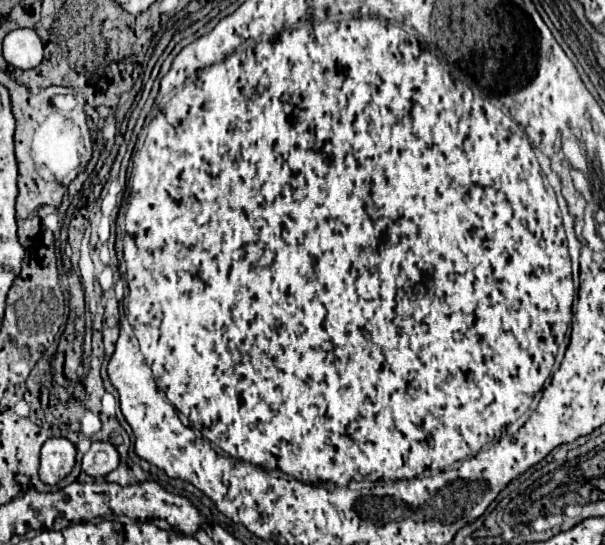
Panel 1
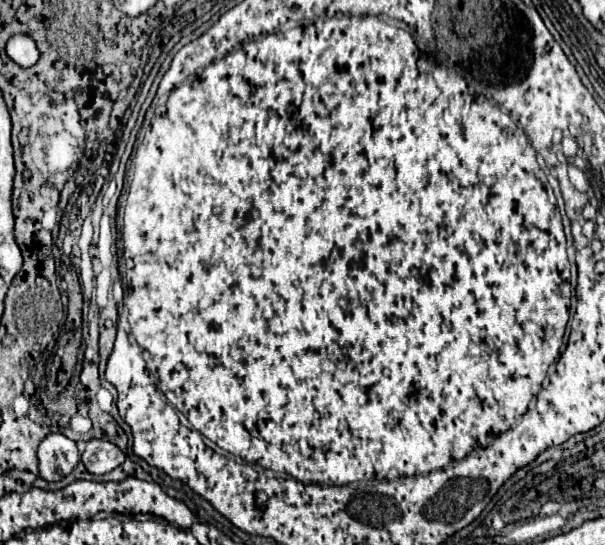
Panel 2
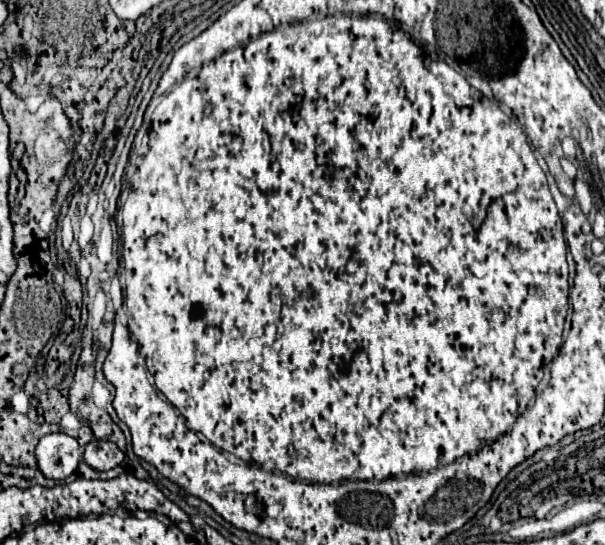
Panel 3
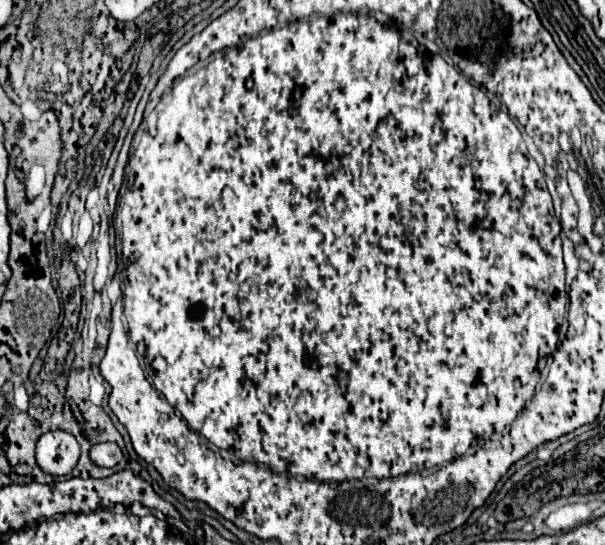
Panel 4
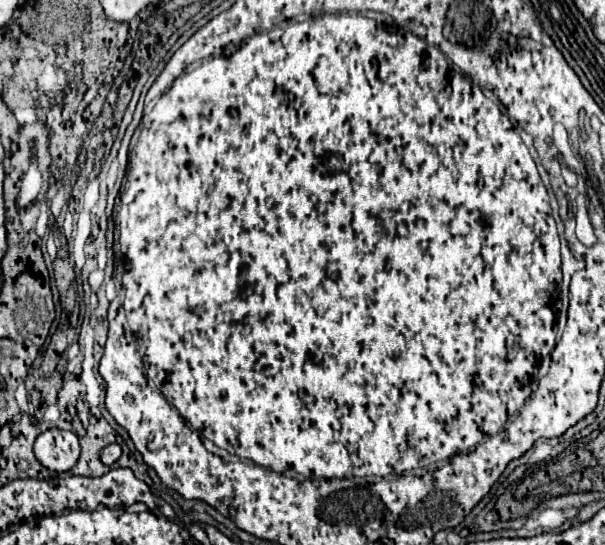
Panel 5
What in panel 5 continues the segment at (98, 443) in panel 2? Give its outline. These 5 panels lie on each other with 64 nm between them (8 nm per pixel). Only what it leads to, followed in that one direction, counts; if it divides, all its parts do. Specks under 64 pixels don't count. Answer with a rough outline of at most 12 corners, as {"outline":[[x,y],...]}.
{"outline":[[118,444],[100,450],[100,462],[112,466],[122,456]]}

